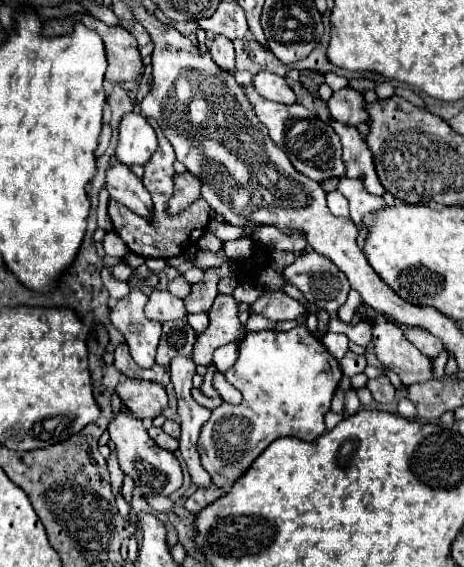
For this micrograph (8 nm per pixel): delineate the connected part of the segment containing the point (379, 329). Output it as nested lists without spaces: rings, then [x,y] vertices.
[[[359,304],[357,310],[355,310],[355,314],[359,314],[361,320],[367,318],[367,320],[371,322],[373,346],[375,346],[375,354],[377,354],[379,362],[381,362],[385,368],[393,370],[393,372],[403,380],[405,386],[411,386],[411,384],[425,382],[425,380],[433,378],[433,372],[431,372],[431,360],[425,358],[425,356],[423,356],[423,354],[421,354],[421,352],[419,352],[419,350],[403,336],[403,330],[401,330],[397,324],[393,324],[393,322],[387,320],[381,312],[369,308],[367,304]]]

